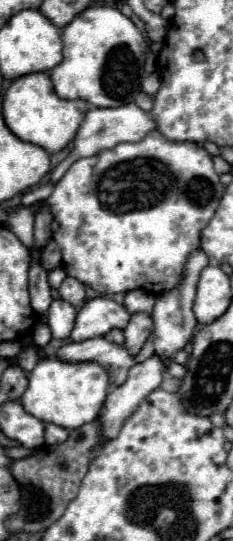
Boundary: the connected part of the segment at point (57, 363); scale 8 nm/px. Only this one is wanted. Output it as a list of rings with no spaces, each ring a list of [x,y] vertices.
[[[42,359],[34,371],[28,375],[28,389],[22,395],[22,407],[44,423],[54,423],[64,429],[76,429],[84,423],[94,421],[100,415],[104,399],[108,395],[108,375],[98,363],[64,363],[60,359]]]

